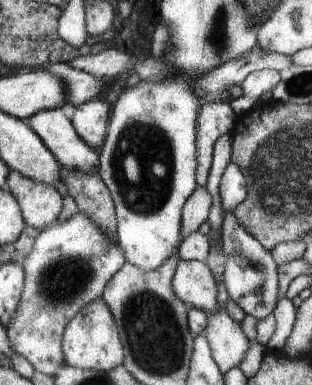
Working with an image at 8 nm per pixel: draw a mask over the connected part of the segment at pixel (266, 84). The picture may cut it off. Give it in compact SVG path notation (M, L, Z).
M263 68L248 73L241 81L242 94L229 101L230 108L237 116L258 105L259 95L271 91L280 82L278 71Z

